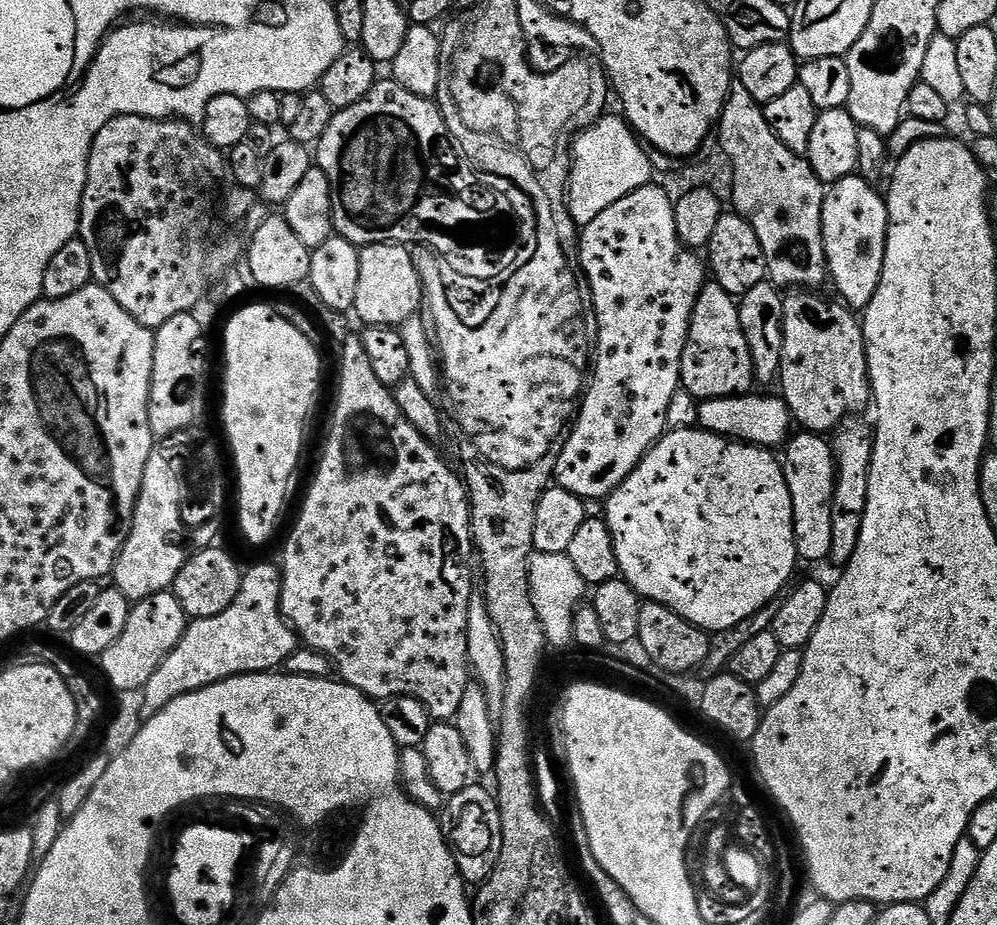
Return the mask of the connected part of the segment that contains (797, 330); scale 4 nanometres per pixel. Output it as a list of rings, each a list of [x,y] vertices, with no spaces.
[[[796,290],[784,296],[784,341],[780,363],[779,395],[789,408],[793,421],[805,432],[832,434],[855,412],[869,407],[872,400],[872,385],[868,383],[868,359],[864,345],[864,330],[857,313],[837,302],[816,296],[812,290]]]

